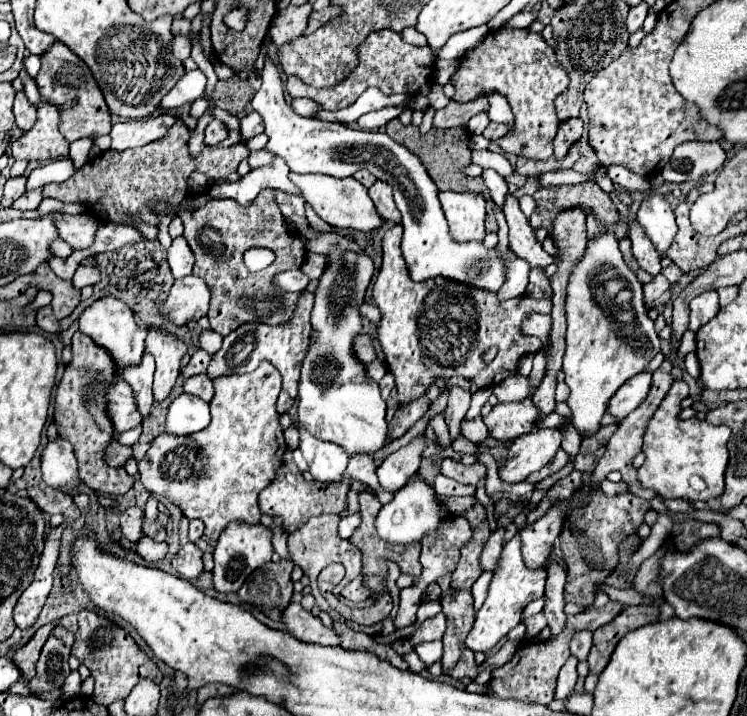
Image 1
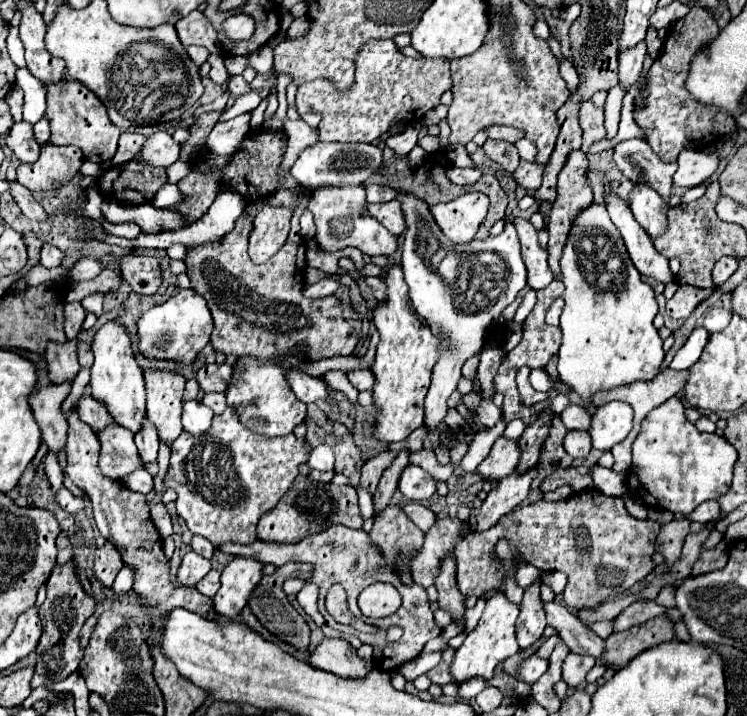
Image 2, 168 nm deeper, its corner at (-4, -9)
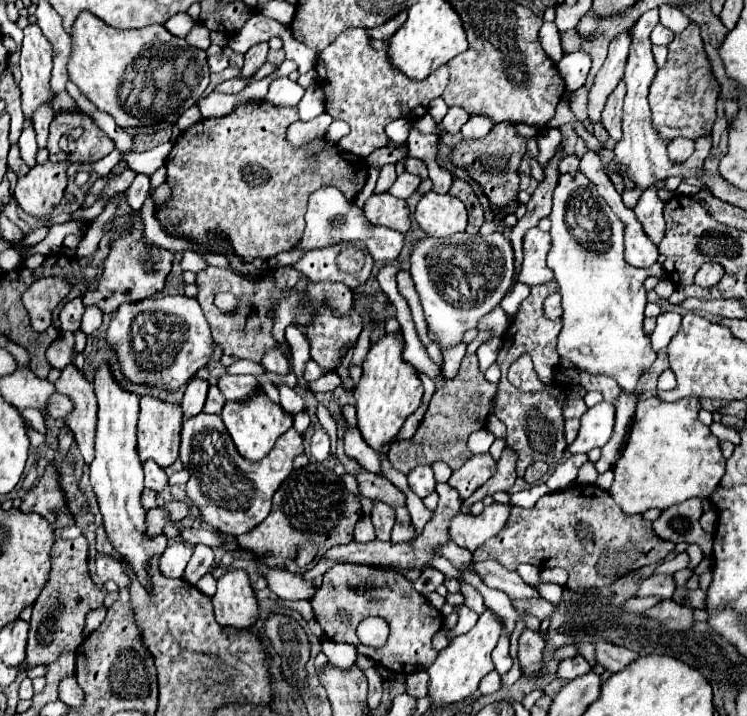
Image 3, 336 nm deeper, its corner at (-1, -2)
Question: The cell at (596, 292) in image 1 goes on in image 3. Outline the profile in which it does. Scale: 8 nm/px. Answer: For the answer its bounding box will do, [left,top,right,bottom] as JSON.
[547,171,663,391]

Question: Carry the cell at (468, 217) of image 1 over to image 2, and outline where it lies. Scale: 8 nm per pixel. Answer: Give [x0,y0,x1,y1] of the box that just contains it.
[432,192,490,244]

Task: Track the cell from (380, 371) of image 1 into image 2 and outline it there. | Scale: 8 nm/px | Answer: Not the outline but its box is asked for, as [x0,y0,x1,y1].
[348,370,376,390]

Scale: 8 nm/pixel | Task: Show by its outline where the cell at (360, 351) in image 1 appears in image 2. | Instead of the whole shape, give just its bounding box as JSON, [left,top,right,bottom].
[184,190,358,360]

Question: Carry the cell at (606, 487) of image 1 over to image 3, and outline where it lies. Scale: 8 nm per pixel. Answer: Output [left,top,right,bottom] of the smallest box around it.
[609,395,725,515]

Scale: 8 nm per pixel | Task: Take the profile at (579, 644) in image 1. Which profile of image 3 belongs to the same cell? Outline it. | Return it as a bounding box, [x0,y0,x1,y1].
[559,655,591,681]

